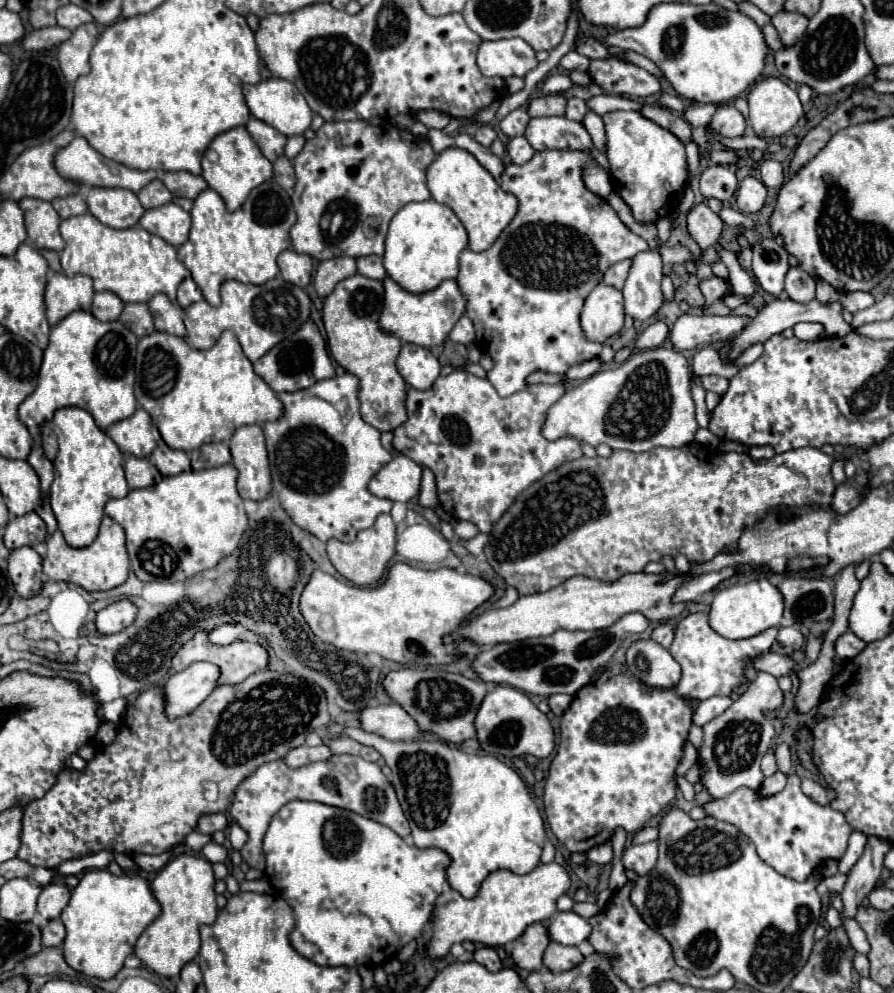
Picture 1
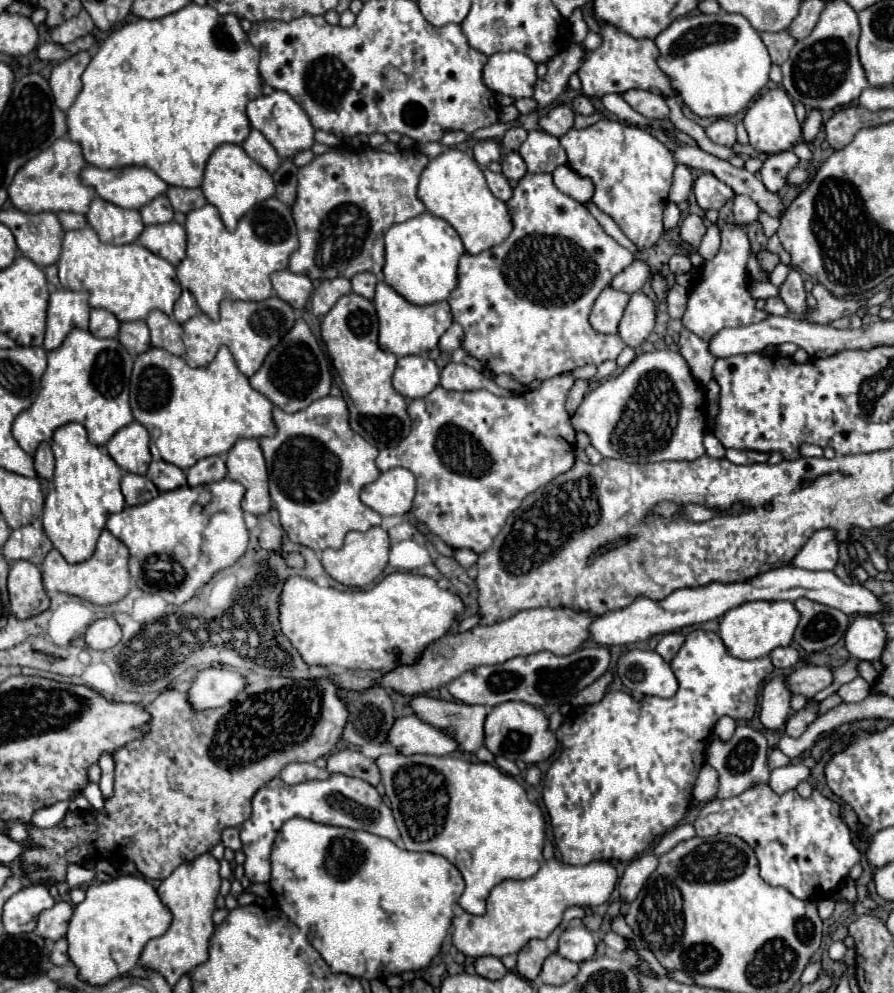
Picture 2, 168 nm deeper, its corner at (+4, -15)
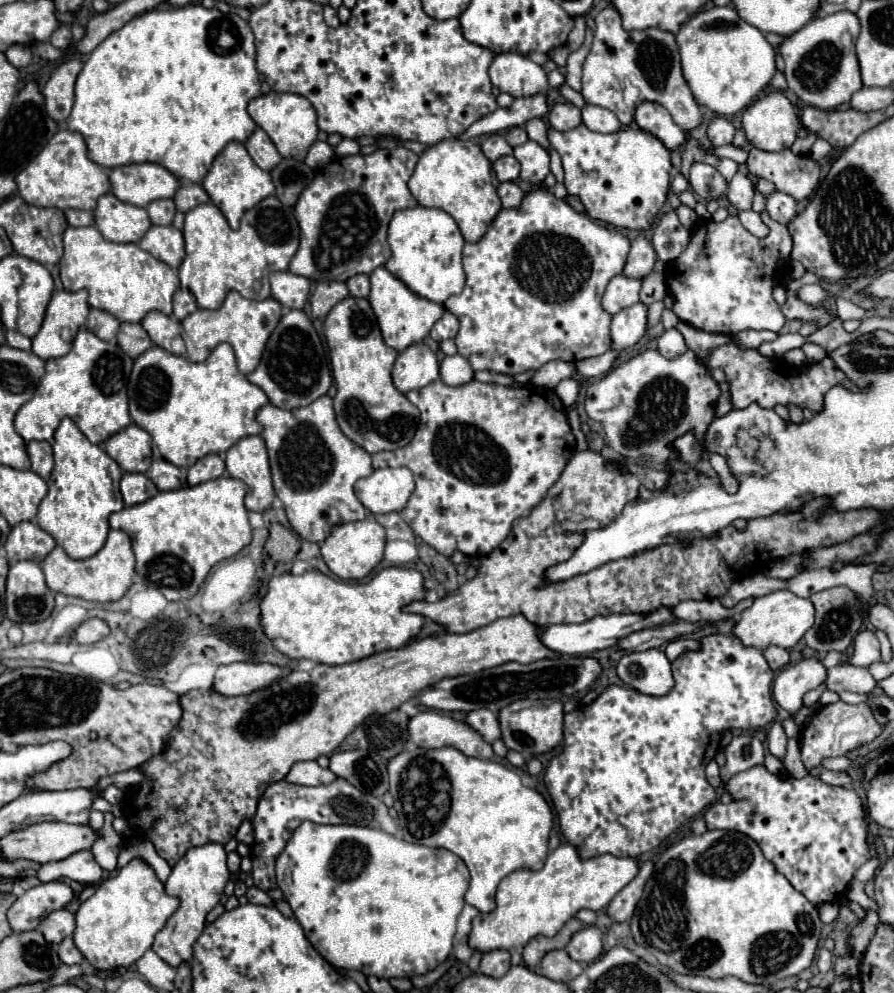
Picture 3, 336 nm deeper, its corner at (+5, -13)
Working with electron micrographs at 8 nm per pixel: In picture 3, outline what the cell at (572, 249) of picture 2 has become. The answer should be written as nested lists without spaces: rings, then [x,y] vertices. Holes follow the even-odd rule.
[[[547,188],[527,194],[517,210],[501,210],[479,242],[465,244],[465,288],[461,294],[449,296],[443,304],[459,318],[459,332],[455,336],[459,354],[469,360],[473,370],[513,376],[541,368],[551,360],[579,362],[607,352],[611,348],[611,314],[603,310],[601,296],[609,280],[623,272],[629,248],[631,242],[621,230],[593,222],[589,216],[573,210],[565,200],[555,198]]]

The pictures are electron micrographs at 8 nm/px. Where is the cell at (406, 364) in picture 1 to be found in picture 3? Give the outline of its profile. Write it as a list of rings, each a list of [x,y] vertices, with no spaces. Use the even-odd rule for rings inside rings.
[[[423,342],[405,348],[395,360],[393,384],[403,394],[407,394],[409,390],[423,388],[435,382],[437,378],[439,378],[439,360],[435,352]]]

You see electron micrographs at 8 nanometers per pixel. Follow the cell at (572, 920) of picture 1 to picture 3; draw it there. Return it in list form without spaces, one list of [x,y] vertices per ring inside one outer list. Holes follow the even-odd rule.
[[[585,926],[581,932],[577,932],[571,942],[567,944],[567,954],[583,964],[591,964],[603,950],[603,932],[597,926]]]

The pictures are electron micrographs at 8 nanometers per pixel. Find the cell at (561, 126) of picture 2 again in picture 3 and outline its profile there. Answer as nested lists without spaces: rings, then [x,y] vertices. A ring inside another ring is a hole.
[[[555,104],[551,110],[549,110],[549,124],[551,128],[555,130],[573,130],[575,126],[581,124],[581,110],[573,104]]]

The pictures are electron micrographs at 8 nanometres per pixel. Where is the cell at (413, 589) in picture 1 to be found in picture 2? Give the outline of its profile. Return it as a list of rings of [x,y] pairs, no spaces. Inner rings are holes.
[[[392,572],[372,590],[360,592],[322,588],[308,578],[292,576],[282,590],[280,624],[308,664],[386,674],[400,664],[416,664],[426,646],[446,636],[462,612],[464,602],[458,594],[410,572]]]

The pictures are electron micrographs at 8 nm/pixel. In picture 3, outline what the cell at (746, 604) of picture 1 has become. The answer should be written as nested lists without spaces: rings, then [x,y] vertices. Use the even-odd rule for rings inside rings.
[[[777,590],[767,596],[755,598],[753,606],[741,614],[741,620],[735,624],[733,634],[741,638],[745,646],[753,646],[757,650],[765,650],[767,646],[781,646],[789,650],[803,638],[803,634],[813,626],[813,622],[815,608],[809,598],[799,598],[789,590]]]

